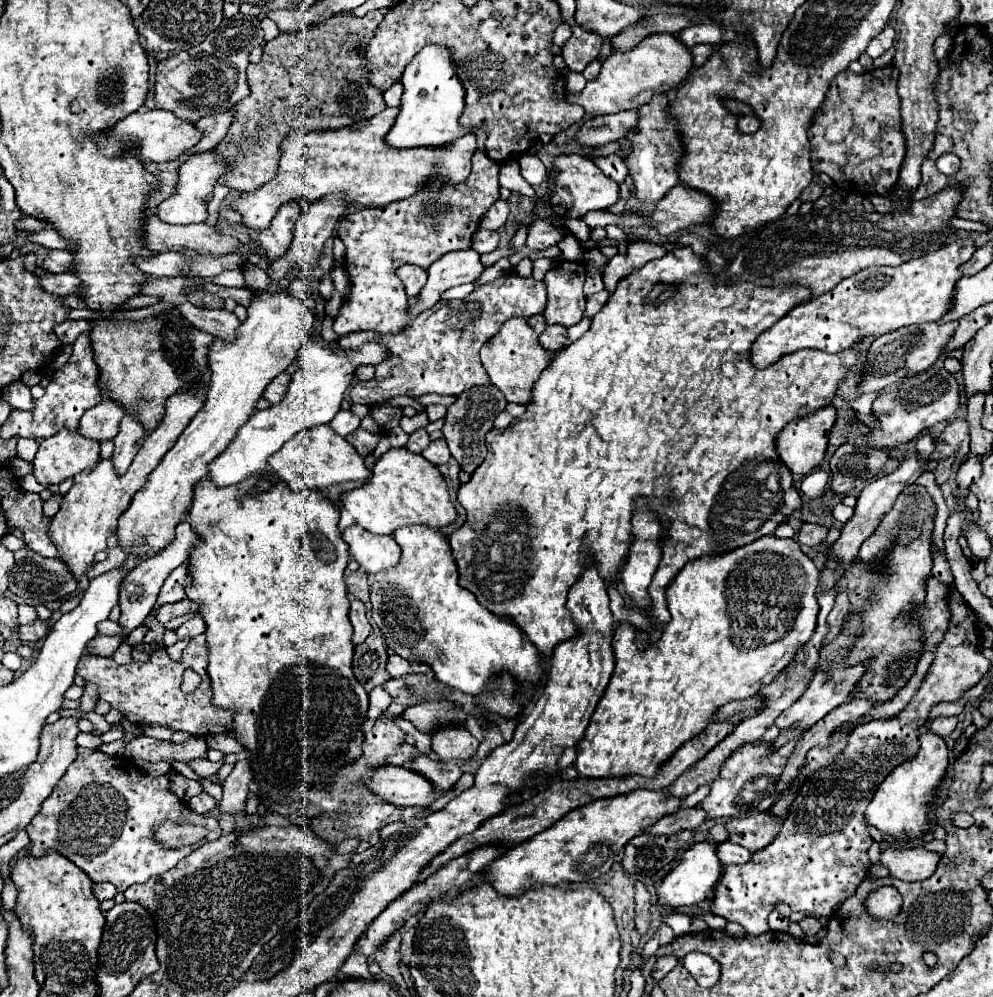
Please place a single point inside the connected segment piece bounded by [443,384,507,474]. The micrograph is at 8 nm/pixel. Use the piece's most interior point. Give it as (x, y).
(470, 417)

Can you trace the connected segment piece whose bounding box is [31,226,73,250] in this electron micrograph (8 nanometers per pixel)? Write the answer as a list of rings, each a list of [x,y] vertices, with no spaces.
[[[51,226],[45,228],[45,230],[41,230],[41,232],[37,232],[37,234],[33,234],[31,240],[33,240],[35,244],[45,246],[45,248],[65,248],[65,250],[67,250],[67,246],[73,246],[71,240],[67,242],[67,240],[65,240],[61,234],[57,234],[57,230],[53,230]]]

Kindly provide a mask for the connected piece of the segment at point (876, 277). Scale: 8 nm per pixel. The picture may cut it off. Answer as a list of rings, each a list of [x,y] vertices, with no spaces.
[[[961,238],[949,246],[943,246],[935,252],[929,252],[921,258],[913,258],[909,262],[903,262],[901,266],[873,266],[865,268],[845,280],[841,280],[831,292],[825,292],[817,298],[811,298],[807,302],[797,304],[789,314],[785,314],[779,322],[775,322],[771,328],[759,334],[757,342],[753,342],[751,348],[751,362],[757,368],[765,368],[773,362],[777,362],[781,356],[803,350],[803,348],[817,348],[823,352],[841,352],[849,346],[853,346],[857,340],[873,340],[879,338],[891,330],[897,330],[901,326],[909,324],[919,324],[919,322],[929,322],[929,320],[939,320],[945,312],[951,310],[953,306],[953,296],[955,296],[955,284],[963,276],[961,264],[965,264],[973,254],[975,254],[975,240],[971,238]]]

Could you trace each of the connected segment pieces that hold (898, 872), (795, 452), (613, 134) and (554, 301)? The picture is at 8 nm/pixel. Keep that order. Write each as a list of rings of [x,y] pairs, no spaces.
[[[887,846],[881,850],[881,864],[889,870],[893,878],[899,878],[903,882],[917,882],[929,878],[935,868],[941,854],[929,852],[925,848],[893,848]]]
[[[825,406],[815,414],[789,422],[781,430],[781,436],[777,436],[777,452],[791,472],[809,474],[821,464],[835,418],[837,410]]]
[[[623,110],[609,116],[597,116],[587,120],[575,134],[575,140],[581,146],[601,146],[609,144],[613,140],[621,140],[623,132],[633,130],[637,124],[637,112],[635,110]]]
[[[565,262],[545,274],[543,282],[547,286],[547,308],[543,316],[547,324],[563,324],[569,328],[583,318],[585,268],[585,262]]]

